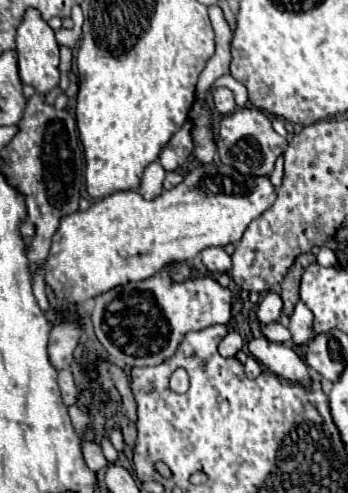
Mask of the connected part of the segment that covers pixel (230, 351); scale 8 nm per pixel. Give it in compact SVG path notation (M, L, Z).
M230 331L218 345L218 353L222 357L234 357L242 349L242 337L236 331Z

